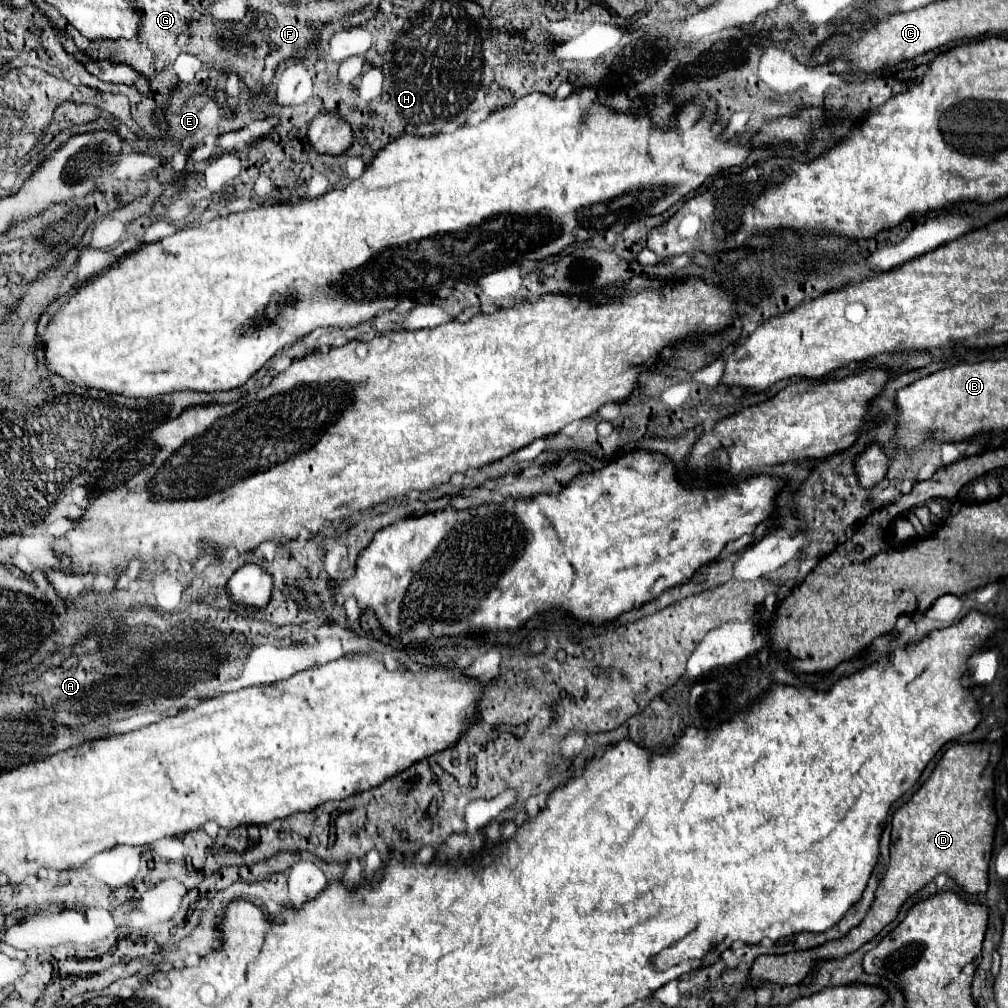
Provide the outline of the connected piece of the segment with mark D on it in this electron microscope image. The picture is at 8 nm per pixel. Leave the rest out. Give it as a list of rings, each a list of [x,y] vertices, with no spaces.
[[[991,741],[955,743],[951,749],[947,749],[923,787],[893,815],[891,863],[877,887],[875,901],[867,917],[843,939],[829,941],[817,949],[757,957],[751,969],[751,981],[755,981],[755,985],[765,981],[777,985],[795,985],[809,973],[813,961],[843,957],[859,949],[895,919],[899,907],[909,895],[925,887],[941,873],[957,879],[967,893],[985,893],[989,881],[989,859],[993,853],[993,835],[997,827],[993,797],[993,769],[997,761],[999,755],[993,751]]]

